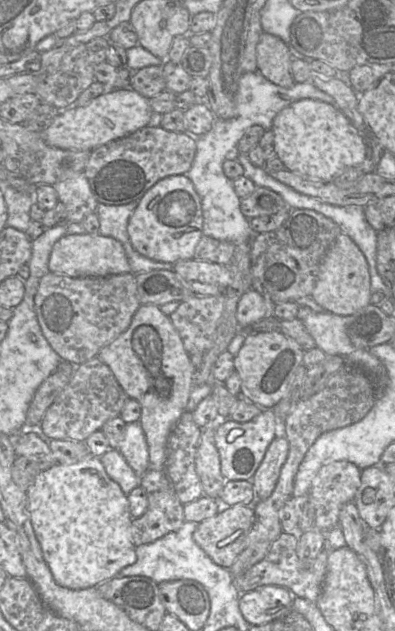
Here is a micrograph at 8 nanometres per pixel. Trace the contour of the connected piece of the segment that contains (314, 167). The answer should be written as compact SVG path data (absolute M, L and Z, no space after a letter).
M301 99L282 109L274 118L274 149L286 169L310 180L332 181L348 167L358 167L367 154L364 137L338 109L327 102Z

